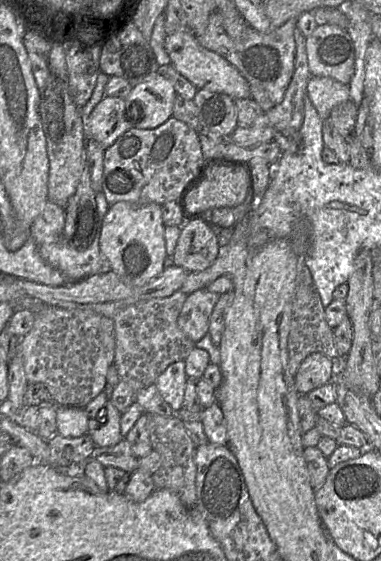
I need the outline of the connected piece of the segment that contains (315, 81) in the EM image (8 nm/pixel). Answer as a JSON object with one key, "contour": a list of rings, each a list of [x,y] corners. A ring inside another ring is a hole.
{"contour":[[[324,76],[310,77],[306,96],[310,99],[322,120],[329,118],[336,106],[350,99],[348,85]]]}

